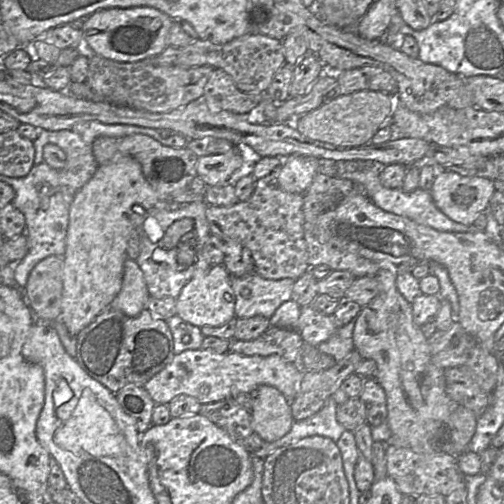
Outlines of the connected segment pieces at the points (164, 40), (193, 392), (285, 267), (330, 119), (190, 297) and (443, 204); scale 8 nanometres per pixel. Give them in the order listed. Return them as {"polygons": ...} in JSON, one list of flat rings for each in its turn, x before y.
{"polygons":[[[147,6,100,9,80,24,83,42,91,54,117,62,137,62,151,59,168,46,172,19,165,13]],[[185,350,174,355,172,361,155,374,143,387,156,404,168,404,176,396,194,397,201,404,232,399,239,393,251,393,261,385,279,390,290,403,296,396,304,372,303,367,278,355,245,356,238,353,216,353,212,350]],[[277,184,256,187,246,200,233,206,208,205,206,218,212,234,223,241,233,239,244,245,253,257,255,271,263,278,297,280,310,270,304,239,303,194,289,193]],[[356,91,325,101,317,109,294,121,294,126,303,136,336,147,355,148,366,145,377,131,391,118,395,106,393,94,379,91]],[[211,265,207,270,198,270,191,280,181,289,176,298,176,314,185,322,199,328,221,326,235,317,235,294,230,283,230,273,224,265]],[[437,172,430,195,445,216,470,226,487,208,495,191,493,182,484,176,462,177,453,172]]]}

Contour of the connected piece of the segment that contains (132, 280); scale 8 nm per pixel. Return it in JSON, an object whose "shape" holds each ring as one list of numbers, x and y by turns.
{"shape":[[127,258,124,262,121,290,109,307,129,317,136,317,147,309,149,298,150,294,142,270,135,260]]}

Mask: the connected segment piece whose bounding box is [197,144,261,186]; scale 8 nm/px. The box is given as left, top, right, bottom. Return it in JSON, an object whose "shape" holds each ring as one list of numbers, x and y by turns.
{"shape":[[238,144,227,153,199,157,197,175,207,186,222,186,246,160,253,159,255,163,260,158,248,145]]}

